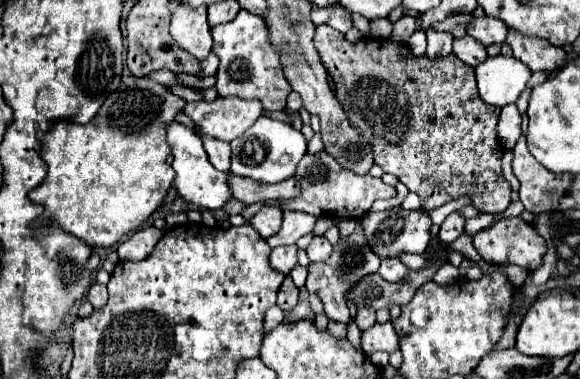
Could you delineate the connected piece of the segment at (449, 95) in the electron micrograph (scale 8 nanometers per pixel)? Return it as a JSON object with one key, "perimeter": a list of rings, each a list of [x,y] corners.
{"perimeter":[[[318,25],[314,45],[322,65],[334,81],[336,99],[344,107],[350,125],[372,145],[374,163],[386,173],[396,175],[410,191],[418,193],[424,211],[442,207],[462,195],[468,195],[480,213],[502,213],[510,205],[512,189],[500,165],[504,147],[496,135],[500,109],[480,99],[472,67],[464,65],[456,55],[436,61],[426,55],[418,59],[408,45],[386,43],[382,39],[360,39],[358,43],[350,43],[328,25]]]}

